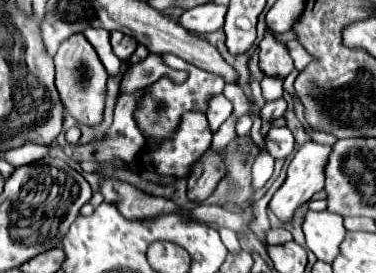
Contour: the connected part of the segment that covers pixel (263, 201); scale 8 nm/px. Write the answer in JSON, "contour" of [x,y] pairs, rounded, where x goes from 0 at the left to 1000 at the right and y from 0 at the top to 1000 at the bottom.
{"contour":[[[782,560],[761,579],[742,648],[726,667],[707,711],[673,744],[678,799],[665,821],[665,839],[699,883],[707,872],[710,846],[718,839],[718,802],[713,791],[715,736],[723,729],[731,700],[737,700],[758,663],[763,615],[779,575]]]}

